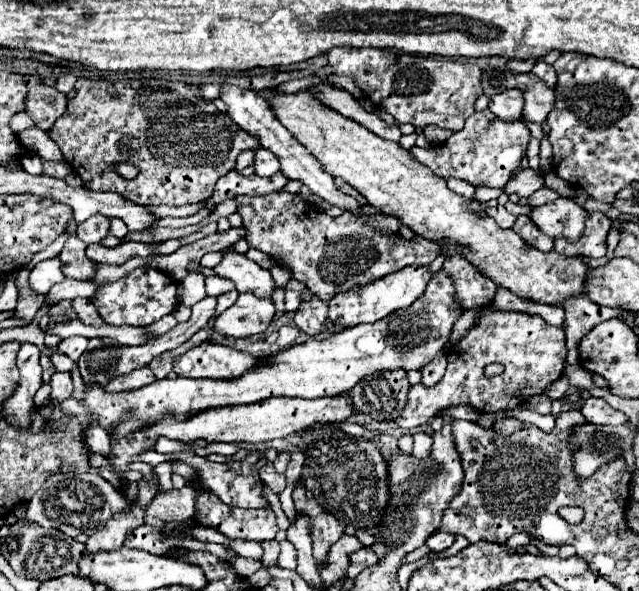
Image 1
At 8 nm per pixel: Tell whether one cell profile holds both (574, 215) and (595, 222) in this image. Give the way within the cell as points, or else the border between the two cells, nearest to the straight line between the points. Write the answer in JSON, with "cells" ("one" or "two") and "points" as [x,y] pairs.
{"cells":"two","points":[[553,238],[563,235],[564,237],[566,237],[566,239],[578,240],[581,237],[581,232],[584,232],[587,213]]}

